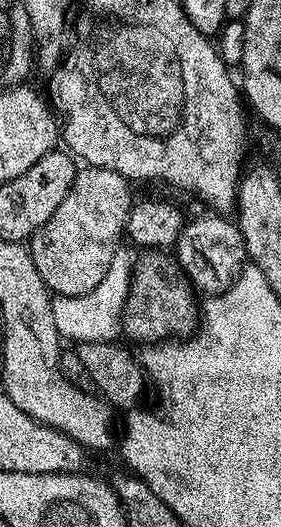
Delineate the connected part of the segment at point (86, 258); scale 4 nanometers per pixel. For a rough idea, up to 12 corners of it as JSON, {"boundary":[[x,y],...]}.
{"boundary":[[83,166],[30,240],[55,296],[92,293],[120,250],[131,180]]}

